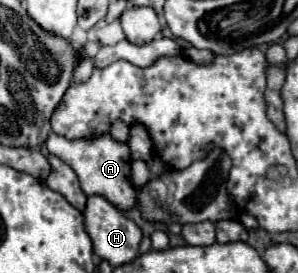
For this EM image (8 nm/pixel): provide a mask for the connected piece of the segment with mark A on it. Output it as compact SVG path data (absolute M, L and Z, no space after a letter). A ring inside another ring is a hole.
M51 132L45 146L51 154L61 158L65 164L69 164L75 170L75 174L81 182L81 188L87 196L101 194L121 212L127 212L137 206L135 188L131 184L131 150L129 150L127 142L117 142L109 132L93 134L93 136L77 138L77 140L69 140L69 138L63 138L63 136Z

